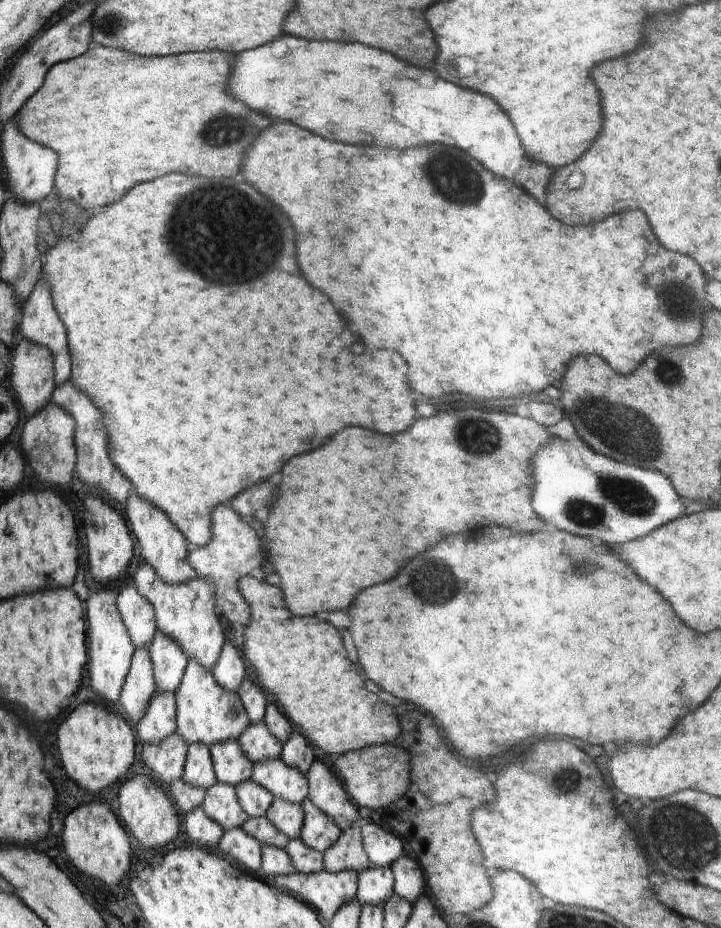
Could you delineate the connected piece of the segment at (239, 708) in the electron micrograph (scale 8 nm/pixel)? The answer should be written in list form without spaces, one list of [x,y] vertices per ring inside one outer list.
[[[192,657],[186,665],[181,683],[175,690],[176,732],[187,745],[204,743],[210,746],[215,742],[236,739],[249,725],[247,710],[237,691],[226,690],[218,684],[211,670]]]

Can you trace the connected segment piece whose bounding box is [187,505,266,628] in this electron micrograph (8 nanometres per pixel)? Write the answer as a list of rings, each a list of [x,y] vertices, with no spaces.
[[[224,505],[216,506],[213,510],[213,534],[210,544],[194,548],[188,553],[187,561],[194,567],[198,577],[210,577],[217,586],[216,604],[220,614],[238,628],[243,628],[250,622],[250,605],[241,592],[236,592],[236,582],[250,575],[254,568],[264,566],[264,552],[262,542],[254,528],[246,524],[238,512],[224,508]]]

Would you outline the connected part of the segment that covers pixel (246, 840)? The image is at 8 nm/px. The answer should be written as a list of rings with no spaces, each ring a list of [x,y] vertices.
[[[242,827],[223,831],[217,846],[233,861],[239,862],[246,870],[260,872],[262,866],[261,842],[250,836]]]

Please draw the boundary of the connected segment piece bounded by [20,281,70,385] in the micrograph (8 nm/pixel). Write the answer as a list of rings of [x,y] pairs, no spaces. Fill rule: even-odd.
[[[40,281],[34,292],[26,298],[21,315],[20,330],[24,339],[46,345],[55,362],[55,384],[61,385],[70,378],[70,356],[66,342],[66,328],[58,320],[54,310],[50,287],[46,281]]]

